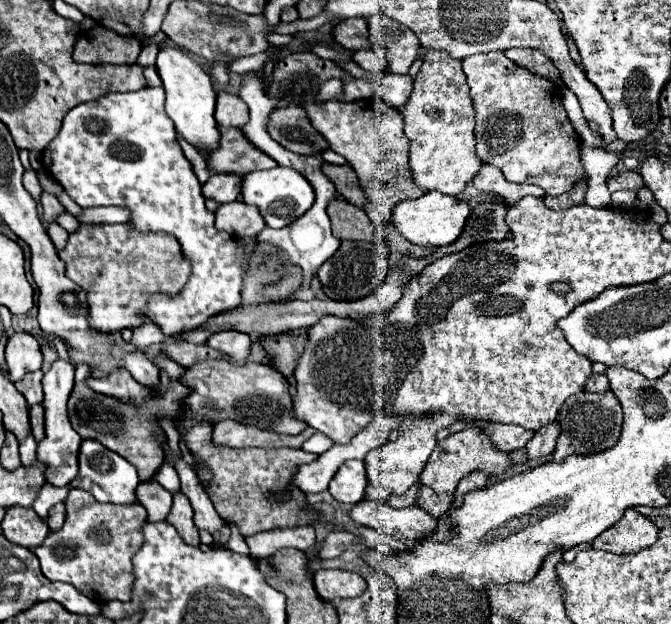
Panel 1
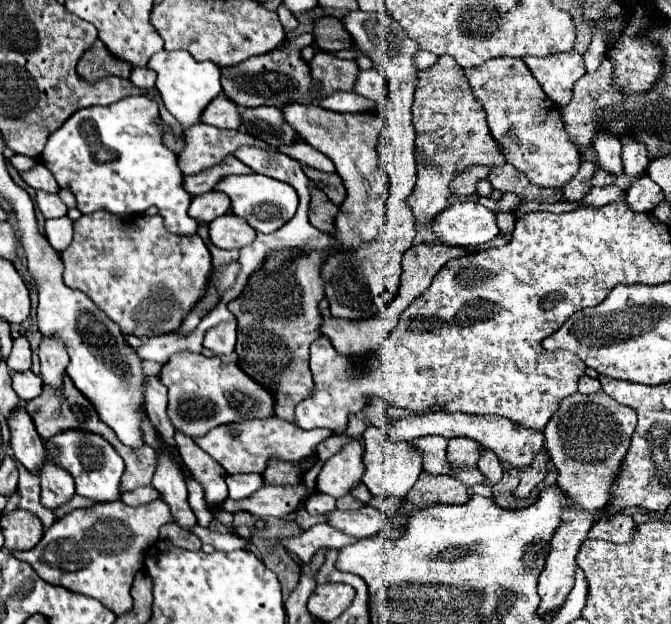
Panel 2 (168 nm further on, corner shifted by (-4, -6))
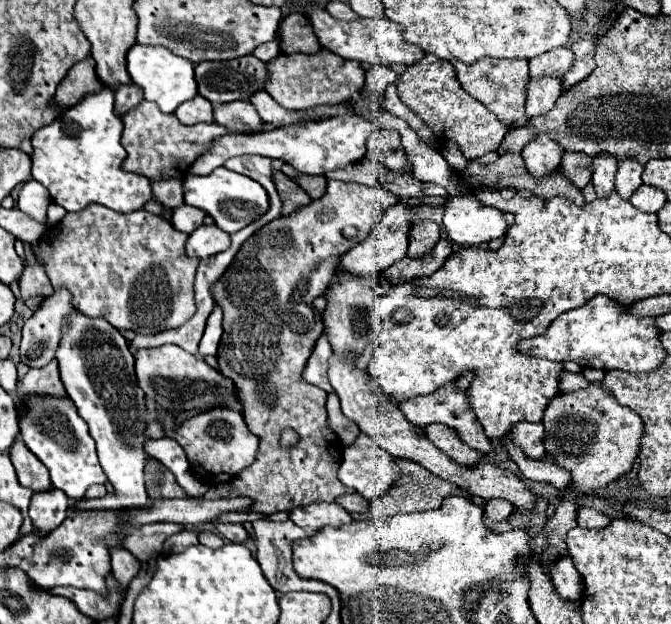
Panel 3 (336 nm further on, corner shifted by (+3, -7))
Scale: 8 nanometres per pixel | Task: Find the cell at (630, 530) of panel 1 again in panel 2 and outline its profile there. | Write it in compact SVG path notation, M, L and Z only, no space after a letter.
M616 514L614 518L596 520L588 532L590 540L606 540L614 544L628 544L634 540L636 522L628 514Z

